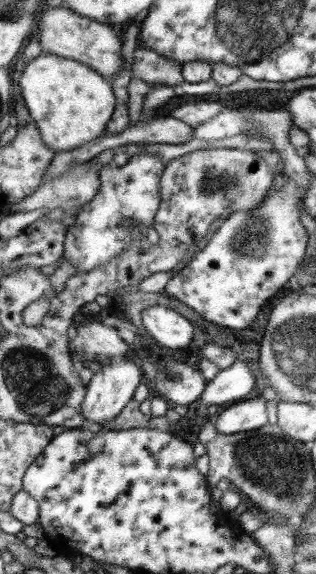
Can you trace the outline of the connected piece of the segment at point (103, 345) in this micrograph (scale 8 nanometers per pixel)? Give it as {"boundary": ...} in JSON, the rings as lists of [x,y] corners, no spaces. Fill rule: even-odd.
{"boundary":[[[93,321],[75,329],[76,335],[69,340],[68,350],[74,351],[85,360],[93,362],[95,356],[119,358],[124,355],[127,344],[116,329]]]}

